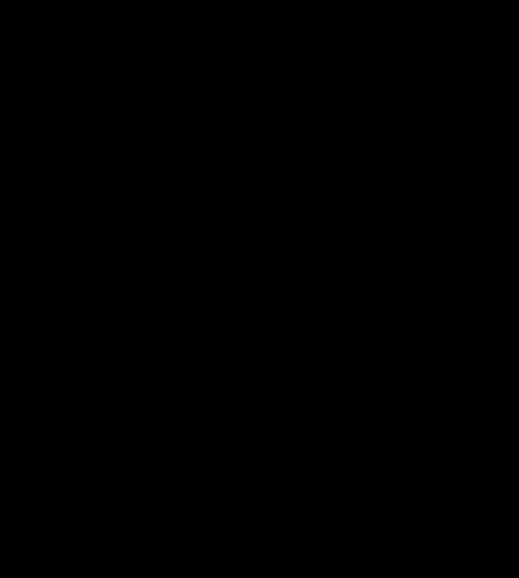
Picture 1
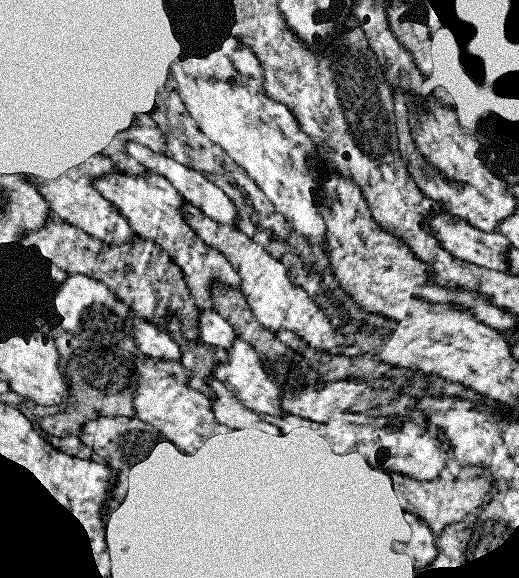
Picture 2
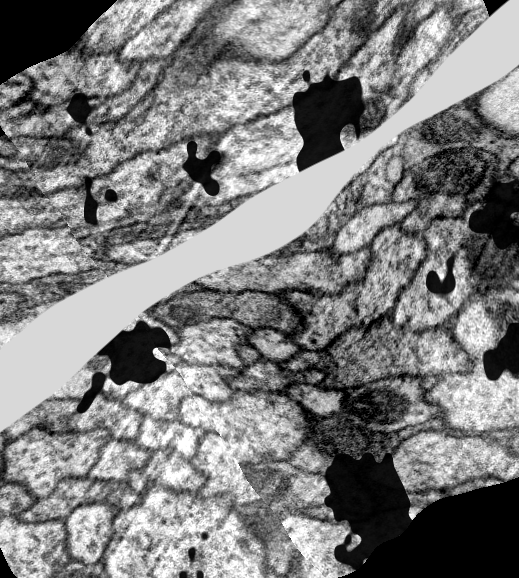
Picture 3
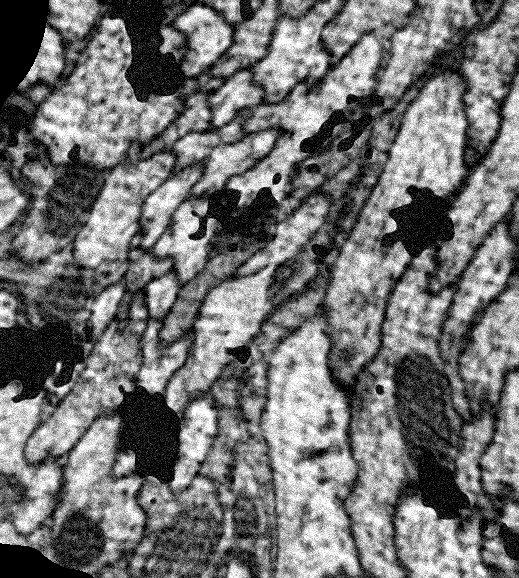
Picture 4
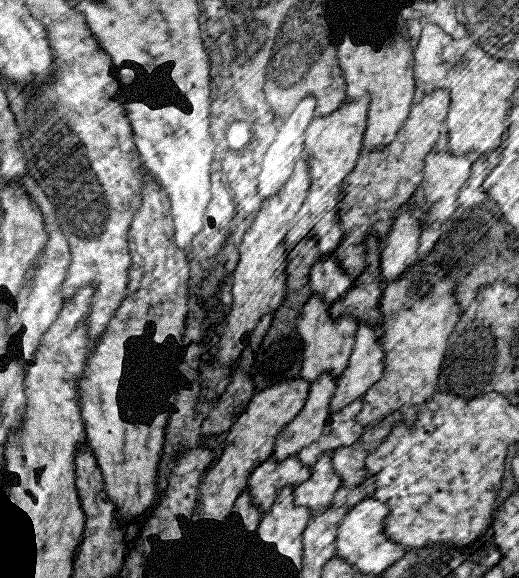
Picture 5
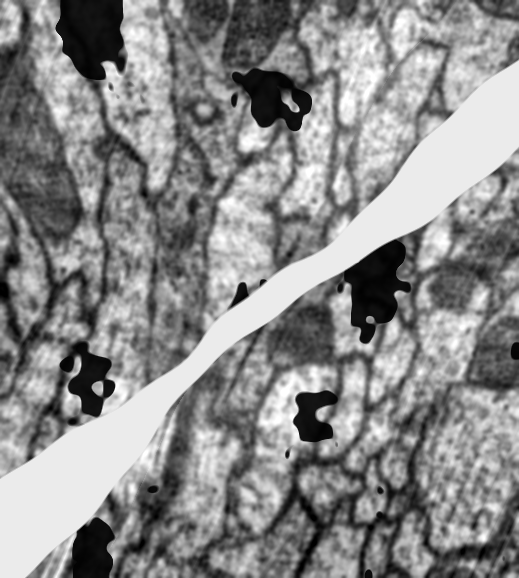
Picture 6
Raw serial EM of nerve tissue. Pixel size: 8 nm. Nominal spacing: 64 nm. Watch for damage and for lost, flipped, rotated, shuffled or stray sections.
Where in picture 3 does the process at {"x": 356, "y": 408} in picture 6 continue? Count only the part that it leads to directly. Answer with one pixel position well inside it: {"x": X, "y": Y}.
{"x": 162, "y": 396}

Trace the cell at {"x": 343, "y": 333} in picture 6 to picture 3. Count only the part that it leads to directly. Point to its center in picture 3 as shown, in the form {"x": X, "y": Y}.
{"x": 207, "y": 343}

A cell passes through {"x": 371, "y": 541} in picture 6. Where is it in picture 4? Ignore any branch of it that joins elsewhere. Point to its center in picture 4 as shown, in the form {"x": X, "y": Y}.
{"x": 247, "y": 50}

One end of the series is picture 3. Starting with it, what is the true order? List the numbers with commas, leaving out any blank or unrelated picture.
3, 2, 4, 5, 6

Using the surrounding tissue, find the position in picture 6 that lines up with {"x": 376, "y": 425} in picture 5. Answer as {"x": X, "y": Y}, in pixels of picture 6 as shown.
{"x": 409, "y": 429}

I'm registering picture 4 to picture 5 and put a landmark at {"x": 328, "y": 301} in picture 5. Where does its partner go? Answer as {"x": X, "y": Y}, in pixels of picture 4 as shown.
{"x": 161, "y": 284}

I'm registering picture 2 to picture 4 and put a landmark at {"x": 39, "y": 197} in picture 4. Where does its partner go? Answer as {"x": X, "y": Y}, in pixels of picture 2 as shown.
{"x": 114, "y": 466}

